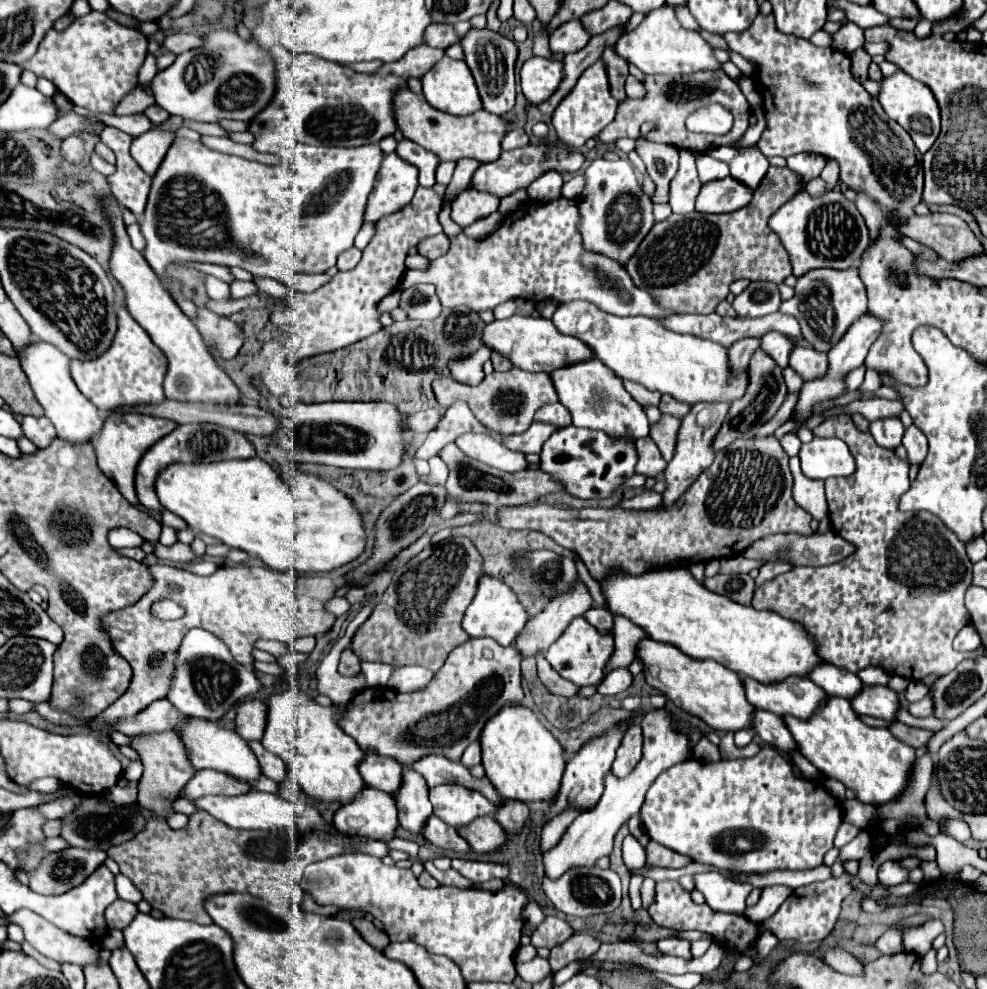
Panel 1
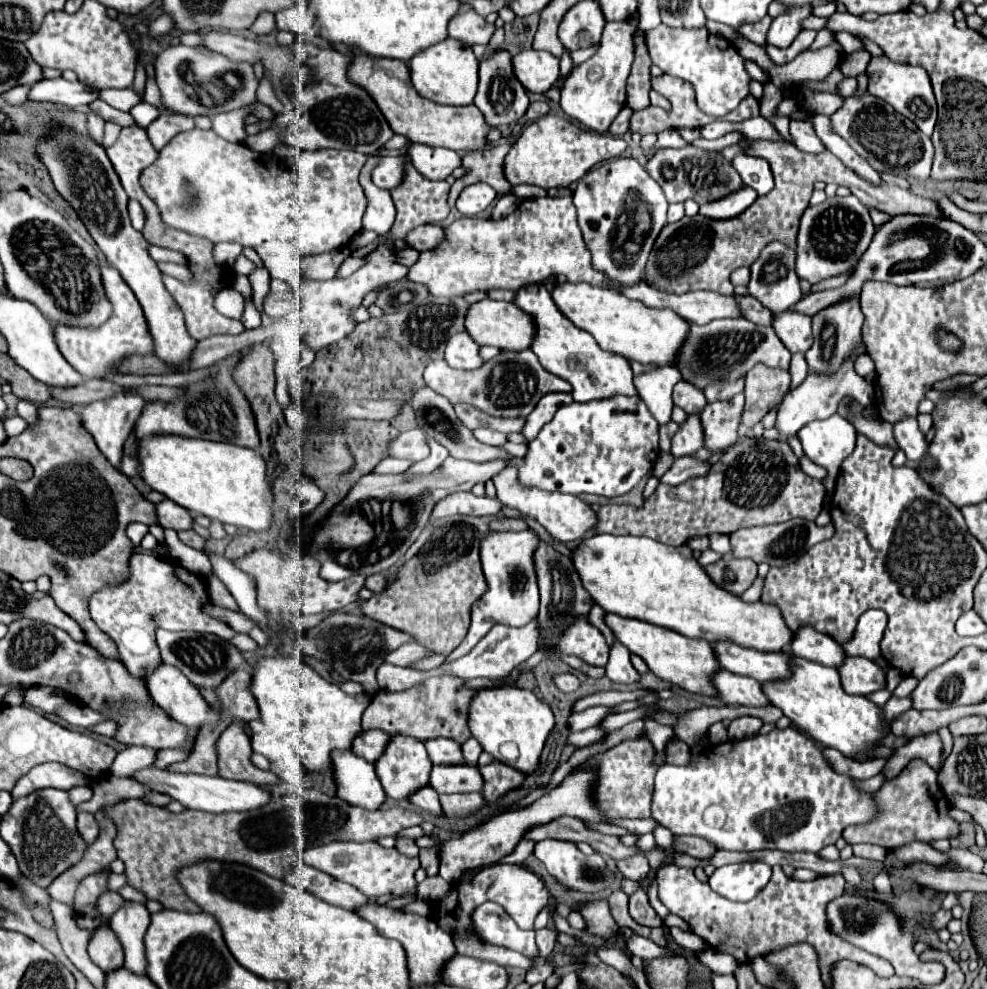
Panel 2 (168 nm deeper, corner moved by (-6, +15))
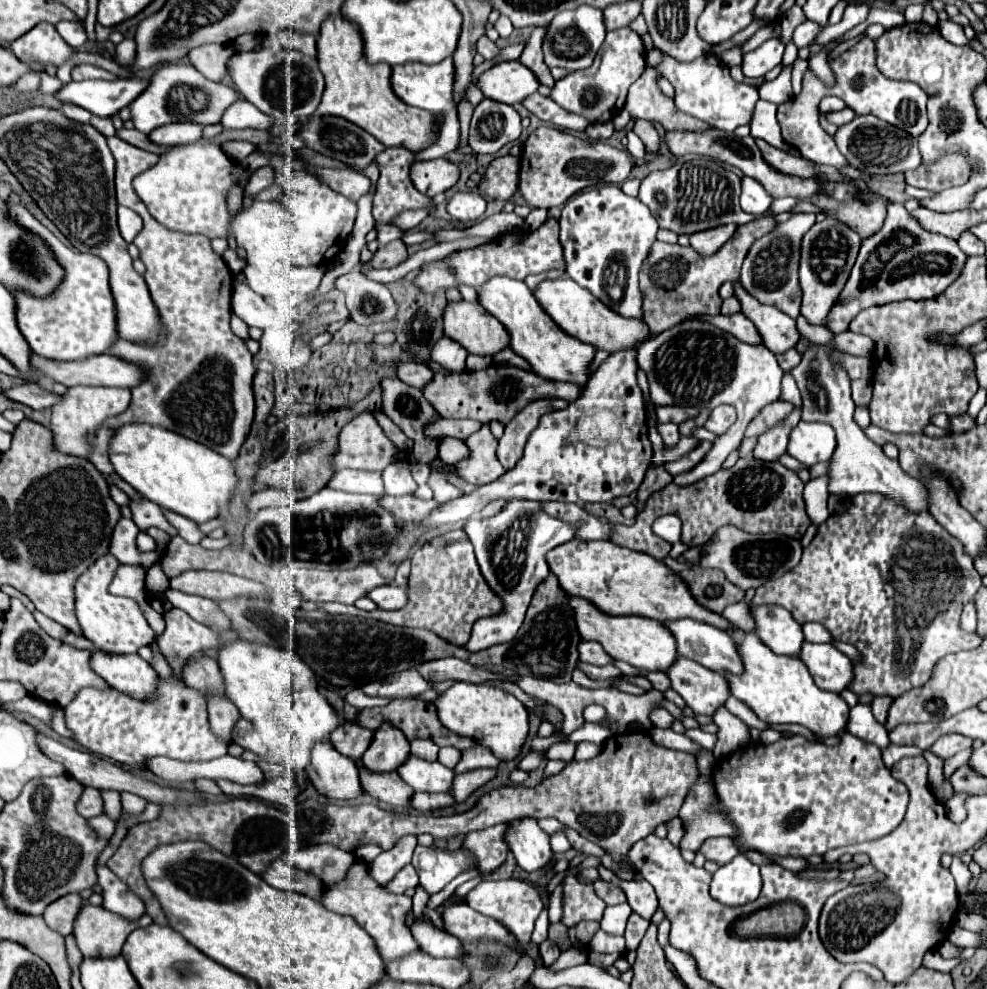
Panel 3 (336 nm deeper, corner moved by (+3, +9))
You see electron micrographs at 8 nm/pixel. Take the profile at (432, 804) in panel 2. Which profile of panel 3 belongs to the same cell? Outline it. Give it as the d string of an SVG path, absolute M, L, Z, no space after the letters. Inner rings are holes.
M362 769L362 787L374 799L392 807L410 807L414 789L402 781L398 773L372 773Z

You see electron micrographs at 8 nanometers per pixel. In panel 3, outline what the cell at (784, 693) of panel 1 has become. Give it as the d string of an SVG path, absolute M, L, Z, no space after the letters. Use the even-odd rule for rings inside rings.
M680 619L678 623L666 623L666 627L674 633L678 641L678 653L686 659L692 659L700 663L702 667L718 673L730 673L730 675L742 675L744 663L738 651L738 641L730 637L726 631L718 627L710 627L706 623L694 623L694 619Z

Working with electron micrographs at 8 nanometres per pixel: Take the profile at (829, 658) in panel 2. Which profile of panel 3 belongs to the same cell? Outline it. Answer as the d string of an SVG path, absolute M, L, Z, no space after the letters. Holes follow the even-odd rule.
M758 607L758 611L752 609L752 615L756 619L756 633L772 651L788 657L800 655L804 645L804 633L802 633L802 625L790 615L790 611L786 611L784 607Z

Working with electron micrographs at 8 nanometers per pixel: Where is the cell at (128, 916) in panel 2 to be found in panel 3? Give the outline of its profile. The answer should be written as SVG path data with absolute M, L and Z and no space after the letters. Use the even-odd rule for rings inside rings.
M98 867L96 873L98 885L104 889L102 907L106 911L120 915L128 921L136 921L144 915L144 903L134 893L130 893L128 887L108 867Z

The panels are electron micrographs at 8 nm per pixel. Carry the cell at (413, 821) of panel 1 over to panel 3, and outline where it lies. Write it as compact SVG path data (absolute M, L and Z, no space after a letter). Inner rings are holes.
M380 727L370 747L362 755L362 767L368 771L396 771L410 757L408 739L396 727Z

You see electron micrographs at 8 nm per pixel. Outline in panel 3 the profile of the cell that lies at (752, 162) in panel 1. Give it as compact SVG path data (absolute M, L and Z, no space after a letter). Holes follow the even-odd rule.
M742 177L742 195L740 195L740 205L746 213L752 215L762 215L772 203L772 197L764 191L764 187L752 179L752 177Z

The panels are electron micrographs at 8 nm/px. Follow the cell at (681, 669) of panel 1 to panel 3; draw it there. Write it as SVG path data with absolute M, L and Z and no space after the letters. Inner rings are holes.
M568 597L568 599L570 599L572 611L576 613L578 631L582 635L582 639L598 641L604 647L604 651L610 653L614 659L626 661L638 669L662 671L662 673L666 673L666 669L670 665L674 665L674 661L678 659L674 635L662 623L650 623L650 619L638 619L634 615L630 615L626 619L610 617L610 615L604 615L602 611L598 611L590 601L586 601L582 597Z

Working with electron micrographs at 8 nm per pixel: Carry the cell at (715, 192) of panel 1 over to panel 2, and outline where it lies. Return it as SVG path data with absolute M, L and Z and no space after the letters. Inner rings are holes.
M743 187L739 189L737 193L721 199L721 201L713 201L713 203L707 203L699 209L699 213L705 217L705 219L713 219L713 221L725 221L725 219L731 219L731 217L737 217L741 215L747 207L753 205L753 201L757 199L757 193L749 187Z

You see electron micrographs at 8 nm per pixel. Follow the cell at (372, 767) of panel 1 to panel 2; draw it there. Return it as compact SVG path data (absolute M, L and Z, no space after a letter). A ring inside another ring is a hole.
M369 729L355 737L355 745L351 745L351 751L359 757L365 757L369 763L375 763L387 743L389 743L387 733L383 733L381 729Z

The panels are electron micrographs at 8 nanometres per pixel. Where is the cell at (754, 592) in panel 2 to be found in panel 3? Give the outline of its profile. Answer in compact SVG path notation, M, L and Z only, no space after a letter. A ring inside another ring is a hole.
M738 601L738 603L728 605L722 615L726 615L738 627L738 631L732 633L732 635L736 635L736 639L742 639L744 631L750 631L754 627L754 619L750 615L750 609L748 609L746 601Z

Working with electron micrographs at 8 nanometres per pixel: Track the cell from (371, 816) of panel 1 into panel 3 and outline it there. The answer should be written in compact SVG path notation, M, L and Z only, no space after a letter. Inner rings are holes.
M330 741L314 745L306 773L316 791L328 799L356 799L364 793L356 761L338 755Z

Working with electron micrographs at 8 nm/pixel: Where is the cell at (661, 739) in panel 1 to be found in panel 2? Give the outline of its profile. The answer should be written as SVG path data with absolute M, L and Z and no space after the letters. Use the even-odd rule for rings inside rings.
M645 719L645 731L643 733L651 739L651 743L653 743L655 751L657 751L655 765L661 765L663 759L665 759L665 745L673 737L673 729L665 727L665 725L659 725L659 723L651 721L651 719Z

